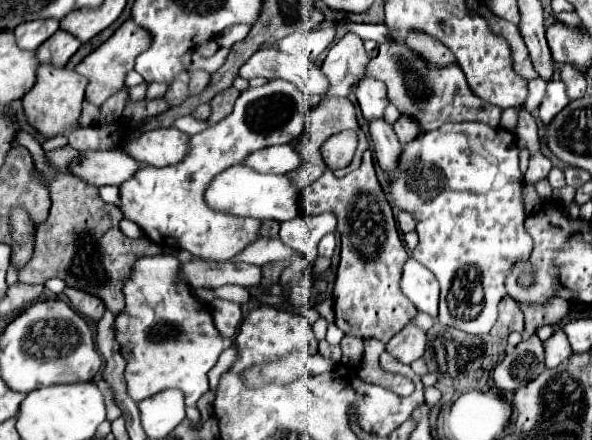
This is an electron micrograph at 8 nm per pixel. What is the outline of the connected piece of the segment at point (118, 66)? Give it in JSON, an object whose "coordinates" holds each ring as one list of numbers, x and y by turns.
{"coordinates":[[127,20,127,22,123,22,123,24,115,30,115,34,113,34,107,42,103,42,103,44,101,44,97,50,93,50,83,62,79,62,79,64,75,66,75,70,77,70,79,74,83,74,85,78,89,78,89,84,87,84,87,100,91,100,93,104,101,106,109,96,113,96,113,94,125,84,125,76,127,76,129,70,133,70,135,58,137,58,141,52,145,52,145,48,149,48,151,40,153,40,153,38,149,36,149,32,141,30,141,26,137,26,133,20]]}

